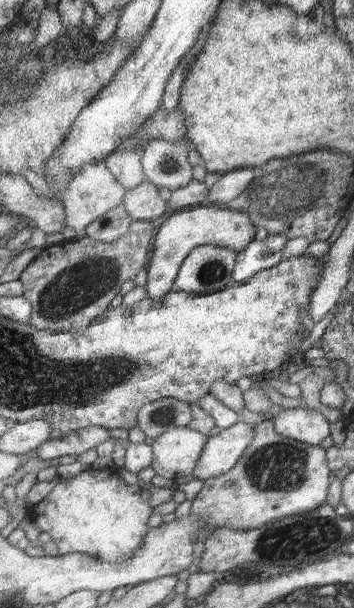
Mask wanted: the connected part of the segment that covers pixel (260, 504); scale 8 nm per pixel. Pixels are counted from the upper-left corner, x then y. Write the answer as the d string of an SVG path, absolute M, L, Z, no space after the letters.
M272 420L255 424L254 442L243 454L238 464L221 476L204 481L202 489L192 503L192 514L199 516L203 528L214 530L229 528L241 531L253 531L279 521L280 519L313 511L327 502L329 484L333 478L333 470L328 465L327 449L311 446L293 438L287 438L274 428Z

